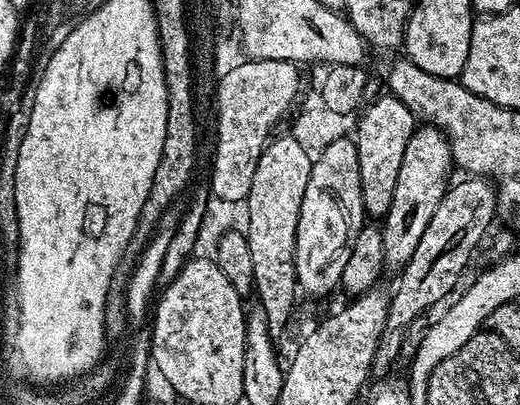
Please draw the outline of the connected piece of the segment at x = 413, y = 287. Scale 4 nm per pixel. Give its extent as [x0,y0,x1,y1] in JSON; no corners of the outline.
[373,176,497,375]

